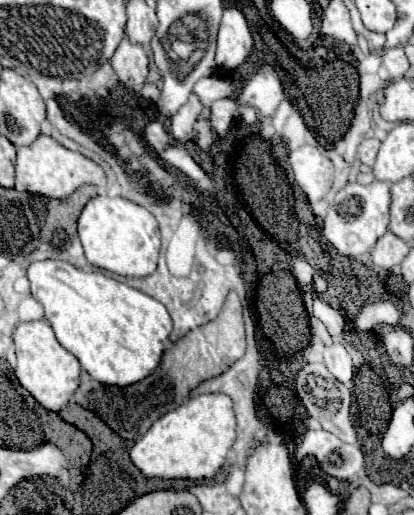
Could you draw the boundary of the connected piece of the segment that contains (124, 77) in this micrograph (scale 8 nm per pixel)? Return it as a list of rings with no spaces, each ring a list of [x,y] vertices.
[[[125,37],[115,51],[111,65],[119,81],[125,87],[131,87],[135,95],[141,95],[141,89],[147,83],[147,75],[149,75],[149,59],[145,49],[141,45],[129,43],[129,39]]]

